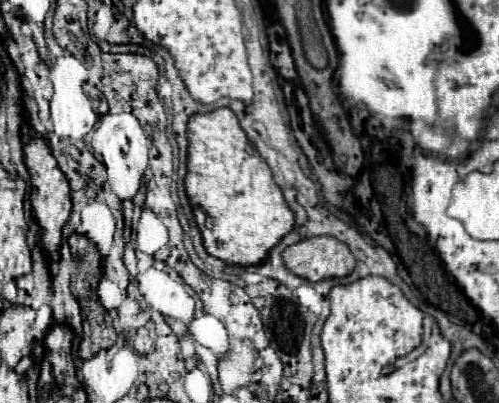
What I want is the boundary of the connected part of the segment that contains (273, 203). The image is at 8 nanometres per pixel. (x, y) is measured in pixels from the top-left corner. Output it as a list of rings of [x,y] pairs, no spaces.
[[[217,108],[207,114],[195,114],[187,126],[189,158],[185,188],[195,212],[195,220],[203,234],[205,250],[229,266],[257,266],[263,264],[275,244],[279,244],[295,226],[295,214],[287,206],[281,188],[273,180],[267,162],[257,154],[247,152],[247,136],[229,108]]]

